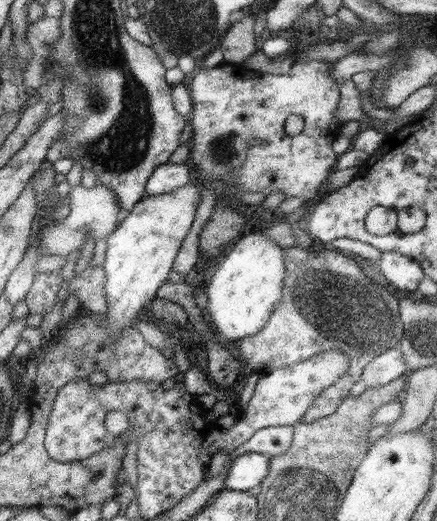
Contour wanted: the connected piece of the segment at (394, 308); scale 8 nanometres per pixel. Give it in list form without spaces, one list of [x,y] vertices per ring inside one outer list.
[[[328,247],[314,258],[308,255],[304,262],[294,263],[287,258],[278,305],[258,333],[237,343],[235,359],[261,375],[328,349],[342,351],[348,357],[350,364],[344,376],[324,388],[298,422],[311,423],[328,417],[350,394],[350,387],[359,381],[362,368],[386,349],[398,347],[404,331],[398,315],[398,299],[364,277],[358,263],[350,257],[352,255]]]

